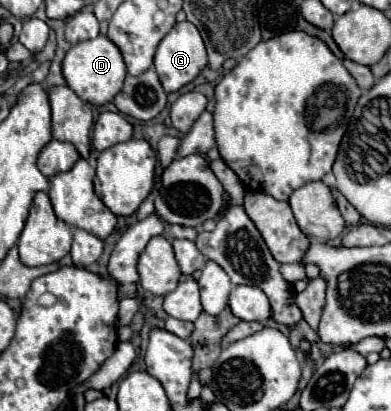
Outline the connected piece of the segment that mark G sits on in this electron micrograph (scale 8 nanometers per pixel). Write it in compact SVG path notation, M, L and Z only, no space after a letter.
M189 21L177 23L159 43L155 53L155 69L167 93L179 91L191 83L207 65L205 43L197 27Z

